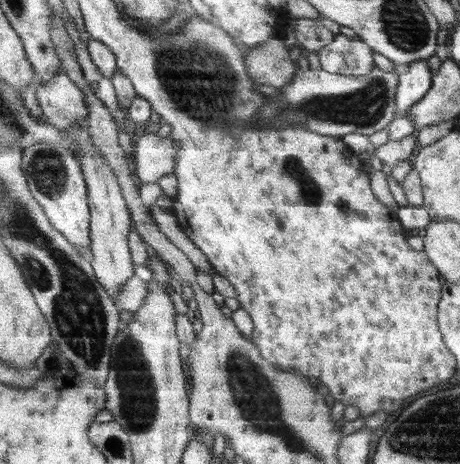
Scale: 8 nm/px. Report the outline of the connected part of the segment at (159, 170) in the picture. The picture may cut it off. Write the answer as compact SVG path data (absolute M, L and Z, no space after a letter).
M157 127L138 132L137 143L133 149L133 161L137 176L142 183L159 183L166 174L174 174L178 144L172 136L162 138Z

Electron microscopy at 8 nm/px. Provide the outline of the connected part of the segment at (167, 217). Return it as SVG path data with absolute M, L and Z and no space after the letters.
M154 204L152 206L152 215L161 232L164 232L190 259L198 268L198 272L203 272L210 277L214 274L212 266L207 262L205 255L201 255L199 247L191 240L177 221L173 211L165 210Z

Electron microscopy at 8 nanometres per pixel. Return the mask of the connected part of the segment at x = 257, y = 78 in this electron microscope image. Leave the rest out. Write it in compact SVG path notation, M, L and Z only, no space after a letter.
M277 36L245 50L245 63L246 74L253 80L253 84L276 89L289 84L297 69L283 46L283 38Z

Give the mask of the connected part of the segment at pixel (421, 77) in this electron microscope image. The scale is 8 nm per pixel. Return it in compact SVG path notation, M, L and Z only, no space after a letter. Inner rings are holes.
M425 60L410 62L400 70L394 94L395 116L406 116L406 108L428 93L430 77Z

